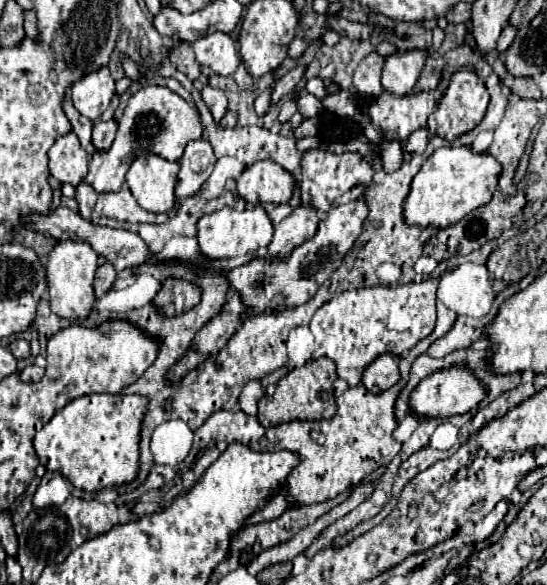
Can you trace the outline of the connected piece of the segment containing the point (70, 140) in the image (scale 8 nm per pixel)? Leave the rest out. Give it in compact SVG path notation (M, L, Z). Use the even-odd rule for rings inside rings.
M73 131L59 137L49 149L51 175L61 183L71 183L73 187L77 187L87 175L87 165L89 157L79 145L79 139Z

